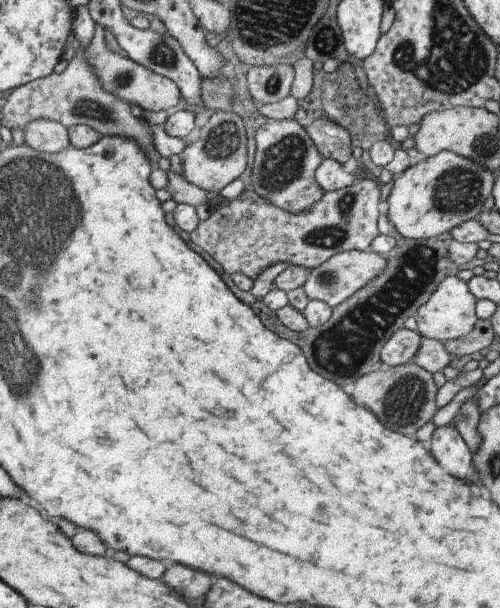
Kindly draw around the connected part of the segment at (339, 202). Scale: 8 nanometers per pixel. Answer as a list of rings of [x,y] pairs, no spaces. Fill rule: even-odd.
[[[359,176],[345,188],[323,192],[305,212],[285,212],[257,196],[249,186],[234,199],[220,198],[210,208],[208,218],[197,222],[188,236],[226,273],[241,272],[253,281],[265,268],[281,262],[310,270],[339,252],[369,250],[371,241],[379,234],[377,216],[383,208],[379,193],[376,179]]]

